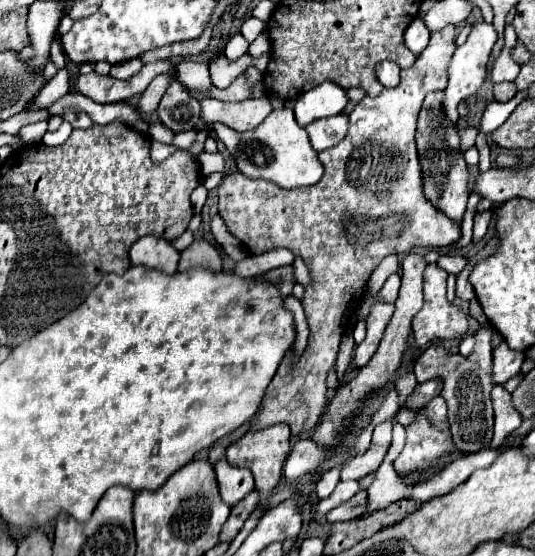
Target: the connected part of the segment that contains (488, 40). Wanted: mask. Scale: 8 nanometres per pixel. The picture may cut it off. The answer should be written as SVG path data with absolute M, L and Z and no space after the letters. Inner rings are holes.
M481 21L481 23L473 25L473 29L471 29L471 33L469 33L469 37L465 41L465 45L457 47L457 51L453 55L451 69L449 69L449 85L445 87L445 103L443 103L445 105L445 113L447 113L447 117L449 117L452 123L456 124L459 119L459 113L457 113L459 101L463 101L465 97L471 97L481 87L481 83L485 81L487 59L491 55L491 49L493 49L497 37L499 35L497 35L495 27L489 25L489 23L485 23L485 21Z

